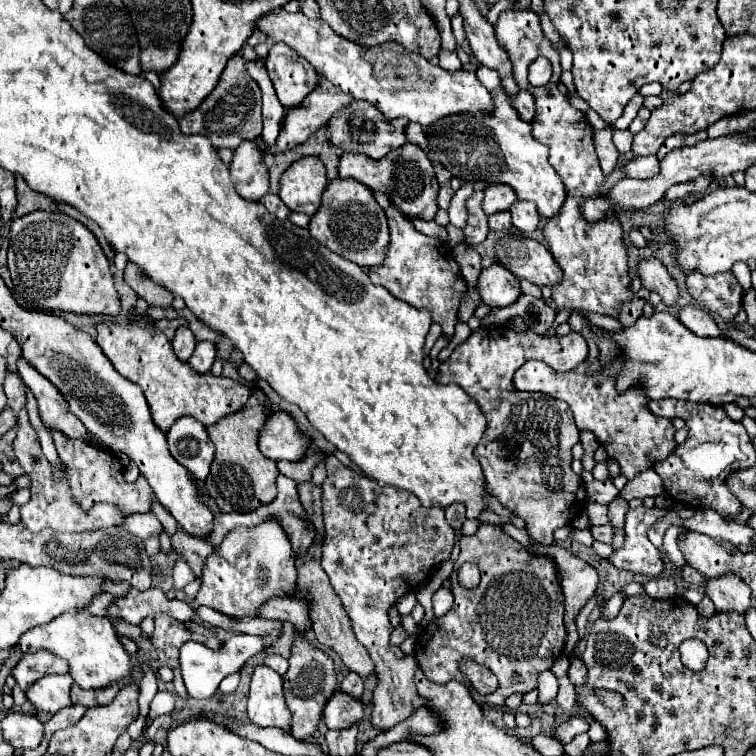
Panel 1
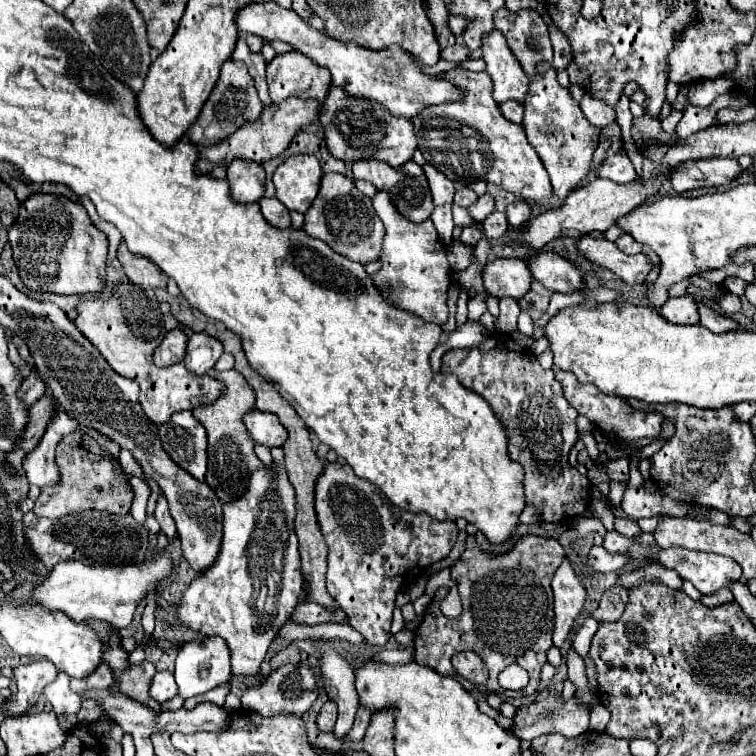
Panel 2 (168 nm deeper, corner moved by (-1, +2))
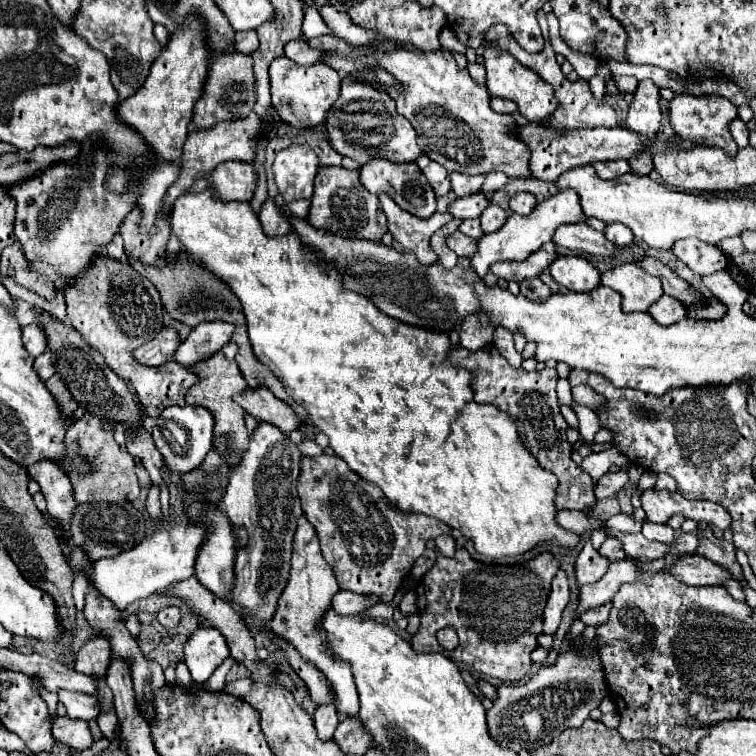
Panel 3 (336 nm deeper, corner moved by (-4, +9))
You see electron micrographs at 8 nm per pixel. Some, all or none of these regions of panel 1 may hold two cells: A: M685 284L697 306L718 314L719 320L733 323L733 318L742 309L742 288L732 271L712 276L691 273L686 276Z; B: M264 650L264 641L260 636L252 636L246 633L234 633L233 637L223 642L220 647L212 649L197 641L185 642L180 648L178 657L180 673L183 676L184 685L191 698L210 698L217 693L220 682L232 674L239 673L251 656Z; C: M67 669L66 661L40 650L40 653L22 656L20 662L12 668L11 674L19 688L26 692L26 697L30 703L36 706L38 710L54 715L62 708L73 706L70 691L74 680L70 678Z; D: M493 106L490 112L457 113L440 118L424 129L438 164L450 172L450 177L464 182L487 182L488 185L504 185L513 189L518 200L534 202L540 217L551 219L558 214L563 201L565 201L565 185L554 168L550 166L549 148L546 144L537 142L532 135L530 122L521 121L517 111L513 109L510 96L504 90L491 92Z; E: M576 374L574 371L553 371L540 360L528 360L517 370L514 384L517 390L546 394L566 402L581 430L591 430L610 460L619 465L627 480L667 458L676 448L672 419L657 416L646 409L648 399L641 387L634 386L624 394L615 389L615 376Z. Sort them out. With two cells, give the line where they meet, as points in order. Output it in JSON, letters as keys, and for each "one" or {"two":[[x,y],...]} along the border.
{"A":"one","B":"one","C":{"two":[[66,673],[44,675],[26,691]]},"D":"one","E":"one"}

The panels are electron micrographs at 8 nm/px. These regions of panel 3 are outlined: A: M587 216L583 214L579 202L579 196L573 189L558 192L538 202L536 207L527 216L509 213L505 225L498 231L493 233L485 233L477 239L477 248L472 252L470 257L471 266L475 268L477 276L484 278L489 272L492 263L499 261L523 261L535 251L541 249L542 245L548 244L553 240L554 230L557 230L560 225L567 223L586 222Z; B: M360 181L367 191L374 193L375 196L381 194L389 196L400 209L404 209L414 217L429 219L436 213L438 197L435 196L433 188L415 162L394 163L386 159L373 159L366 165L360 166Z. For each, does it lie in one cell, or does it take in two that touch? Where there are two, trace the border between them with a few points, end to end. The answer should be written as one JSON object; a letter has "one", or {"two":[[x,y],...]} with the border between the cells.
{"A":"one","B":"one"}

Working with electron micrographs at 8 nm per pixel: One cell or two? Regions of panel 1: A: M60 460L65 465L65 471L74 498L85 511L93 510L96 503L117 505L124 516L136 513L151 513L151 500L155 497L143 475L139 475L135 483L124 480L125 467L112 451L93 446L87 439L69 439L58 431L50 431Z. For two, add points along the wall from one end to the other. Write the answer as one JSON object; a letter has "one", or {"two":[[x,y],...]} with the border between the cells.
{"A":"one"}

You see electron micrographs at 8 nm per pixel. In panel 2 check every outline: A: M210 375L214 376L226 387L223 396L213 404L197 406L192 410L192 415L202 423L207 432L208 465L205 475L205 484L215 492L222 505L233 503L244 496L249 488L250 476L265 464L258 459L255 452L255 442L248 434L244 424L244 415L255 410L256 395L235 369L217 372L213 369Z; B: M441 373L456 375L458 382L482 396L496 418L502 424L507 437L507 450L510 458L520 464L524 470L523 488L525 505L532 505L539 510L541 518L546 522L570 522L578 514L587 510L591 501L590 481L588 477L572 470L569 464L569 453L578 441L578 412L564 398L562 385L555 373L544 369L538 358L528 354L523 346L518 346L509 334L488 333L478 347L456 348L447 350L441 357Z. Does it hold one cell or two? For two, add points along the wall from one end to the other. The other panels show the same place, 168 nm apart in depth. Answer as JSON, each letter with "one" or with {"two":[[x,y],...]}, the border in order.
{"A":"one","B":"one"}

